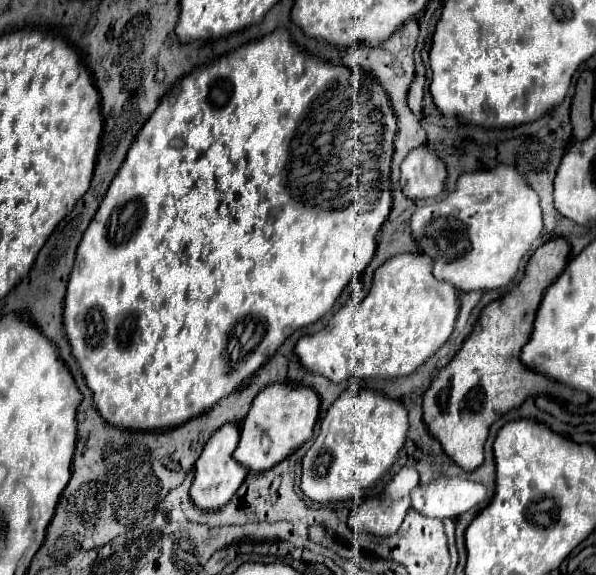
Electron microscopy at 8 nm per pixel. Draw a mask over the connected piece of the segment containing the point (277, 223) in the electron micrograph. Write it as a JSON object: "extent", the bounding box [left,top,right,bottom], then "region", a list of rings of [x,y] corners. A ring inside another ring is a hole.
{"extent":[64,29,396,431],"region":[[[278,29],[222,55],[218,61],[200,66],[194,81],[192,73],[182,77],[176,87],[176,97],[172,93],[172,97],[160,101],[128,149],[124,165],[110,183],[104,201],[78,245],[68,281],[64,327],[72,355],[84,373],[86,385],[92,389],[100,415],[112,425],[134,431],[178,427],[228,397],[238,385],[252,377],[296,329],[322,319],[352,277],[362,273],[374,257],[378,231],[392,209],[390,161],[396,131],[394,109],[376,77],[368,77],[366,73],[352,77],[350,67],[332,65],[330,61],[300,51],[286,29]]]}

